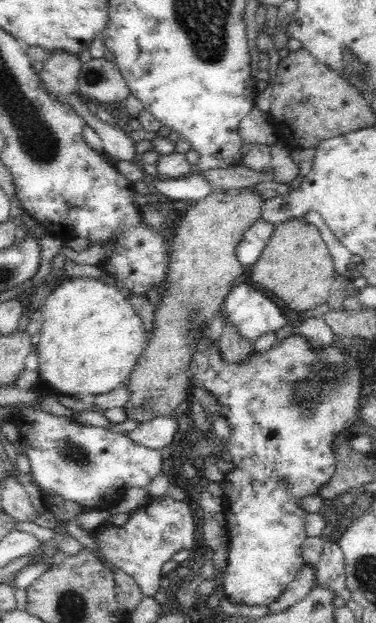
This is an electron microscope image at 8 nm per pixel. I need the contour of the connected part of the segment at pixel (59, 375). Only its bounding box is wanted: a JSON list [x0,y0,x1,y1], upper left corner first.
[36,277,147,397]

